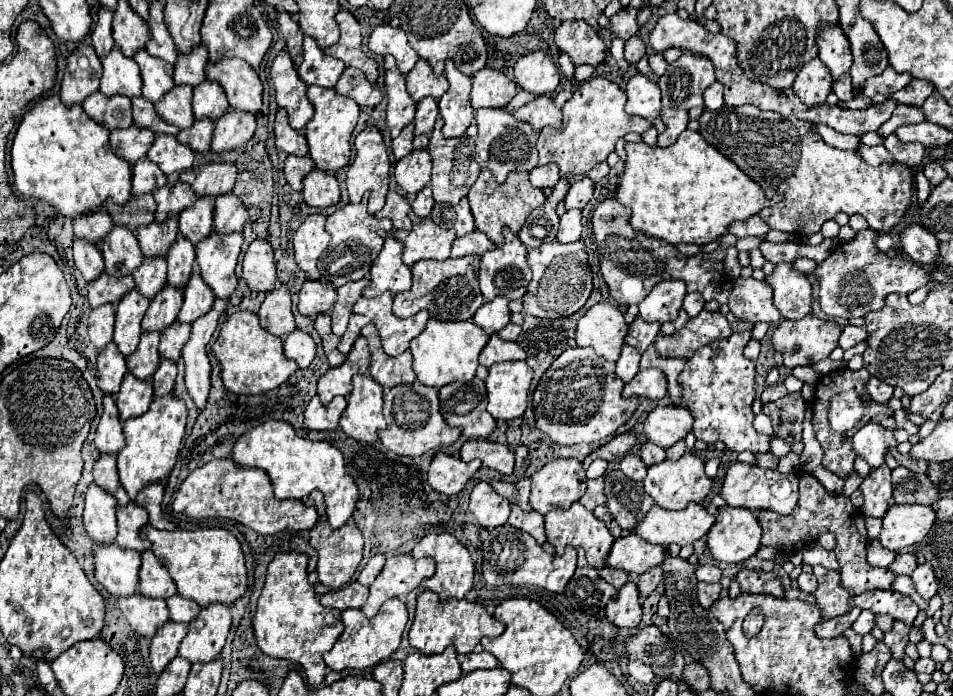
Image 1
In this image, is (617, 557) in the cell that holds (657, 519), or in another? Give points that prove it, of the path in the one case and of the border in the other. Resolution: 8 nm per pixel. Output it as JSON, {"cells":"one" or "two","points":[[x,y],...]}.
{"cells":"two","points":[[621,538],[626,538],[626,536],[629,536],[630,534],[640,535],[646,542],[649,542],[650,544],[664,545],[665,547],[667,547]]}

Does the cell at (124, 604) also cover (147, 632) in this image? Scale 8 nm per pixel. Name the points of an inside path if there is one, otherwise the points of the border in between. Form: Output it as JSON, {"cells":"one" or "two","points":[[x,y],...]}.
{"cells":"one","points":[[143,612]]}

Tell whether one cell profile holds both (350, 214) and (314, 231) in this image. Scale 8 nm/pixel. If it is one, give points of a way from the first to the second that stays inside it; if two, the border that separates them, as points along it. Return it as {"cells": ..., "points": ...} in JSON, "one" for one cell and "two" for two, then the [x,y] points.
{"cells":"two","points":[[321,279],[321,272],[317,263],[320,256],[328,249],[331,240],[331,235],[329,235],[325,227],[327,217]]}

